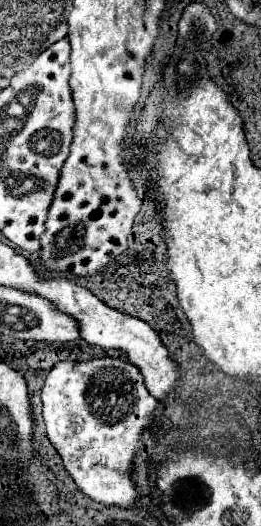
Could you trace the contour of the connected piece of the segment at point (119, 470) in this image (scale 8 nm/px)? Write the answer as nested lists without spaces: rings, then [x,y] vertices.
[[[92,358],[86,362],[58,362],[42,388],[42,404],[44,404],[44,422],[46,434],[50,442],[56,446],[62,456],[64,468],[74,478],[76,486],[90,496],[92,500],[104,506],[116,506],[122,510],[134,510],[140,498],[138,486],[132,482],[134,456],[142,448],[142,434],[154,420],[154,410],[158,408],[158,400],[146,390],[144,376],[138,366],[130,364],[126,358]]]

